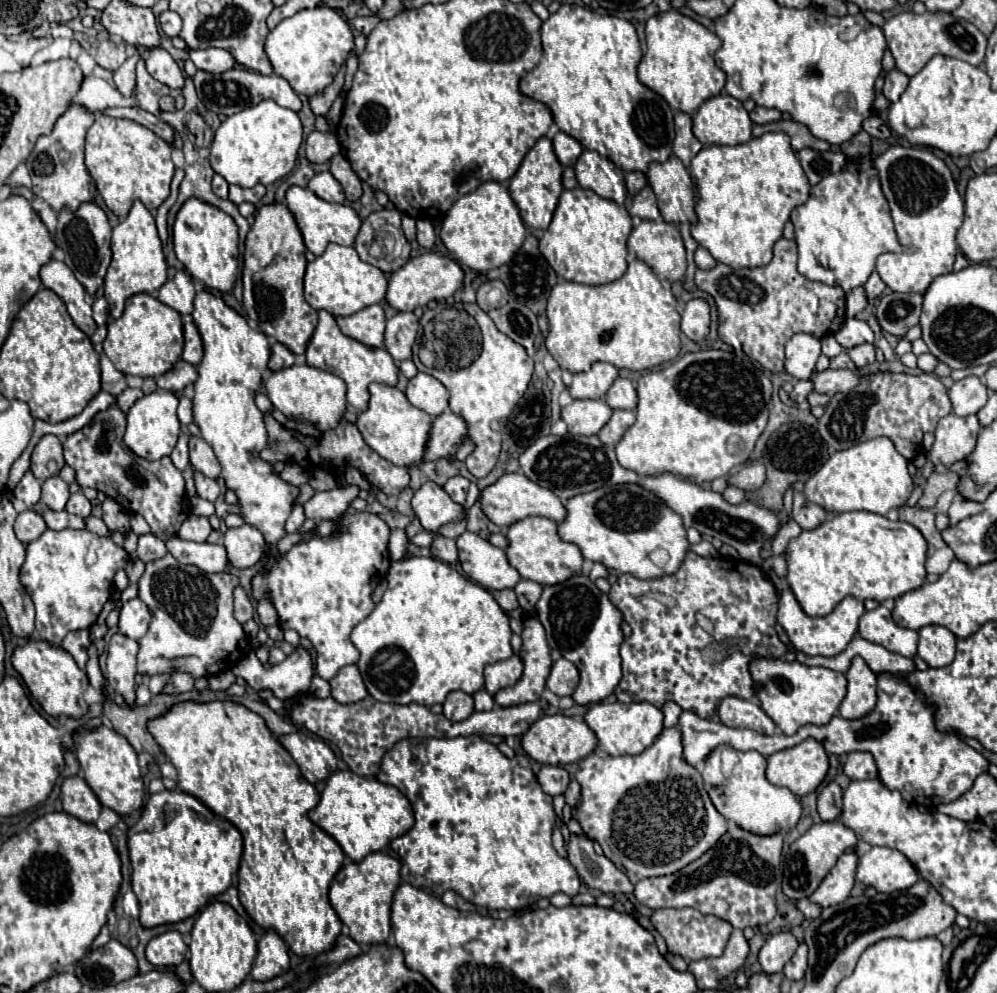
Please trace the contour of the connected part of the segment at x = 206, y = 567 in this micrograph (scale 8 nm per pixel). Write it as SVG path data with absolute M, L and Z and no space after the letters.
M177 535L169 537L169 541L165 541L165 545L167 545L167 551L177 561L197 565L205 573L221 573L229 565L229 559L227 559L223 545L213 545L207 541L205 543L193 543L193 541L185 541Z

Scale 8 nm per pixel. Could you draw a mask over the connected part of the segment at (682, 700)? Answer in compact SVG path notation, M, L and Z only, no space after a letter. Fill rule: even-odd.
M689 551L679 571L673 575L663 575L657 579L621 575L617 583L613 583L609 599L617 605L617 609L623 613L623 619L633 629L631 637L627 637L621 645L623 679L615 689L615 695L621 703L647 701L661 707L665 701L675 701L681 709L709 719L717 711L717 705L723 697L753 697L753 681L747 669L753 655L783 657L787 653L775 629L779 609L775 587L759 567L745 561L731 563L725 559L705 559ZM701 617L705 617L705 629L699 623Z

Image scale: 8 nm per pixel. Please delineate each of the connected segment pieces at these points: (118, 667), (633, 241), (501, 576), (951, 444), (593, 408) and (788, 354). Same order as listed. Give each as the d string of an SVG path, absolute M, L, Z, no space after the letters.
M113 633L109 639L109 657L107 657L107 683L109 689L115 693L121 693L129 705L133 705L135 699L135 663L137 663L137 651L139 643L121 635Z
M641 221L629 235L627 249L645 261L659 279L679 281L687 271L685 245L677 223Z
M465 531L457 537L457 547L463 571L479 585L493 591L503 591L515 589L515 585L521 581L517 569L513 569L503 557L503 549L493 547L479 535Z
M949 413L943 417L935 429L935 443L927 453L927 459L933 465L949 467L961 459L965 459L977 441L981 425L975 415L957 417Z
M575 399L571 405L561 409L561 419L573 435L597 435L609 421L611 413L613 409L603 399Z
M807 333L793 335L785 345L785 373L795 379L809 379L821 355L821 341Z

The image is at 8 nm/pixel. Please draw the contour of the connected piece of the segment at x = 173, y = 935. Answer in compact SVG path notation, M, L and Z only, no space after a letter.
M165 931L147 943L147 959L155 967L179 965L187 957L187 951L189 947L179 931Z

